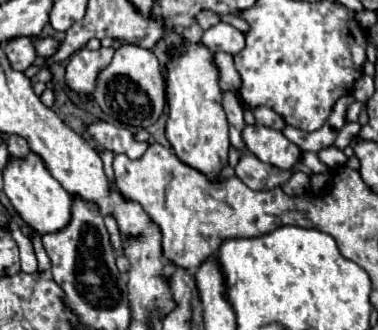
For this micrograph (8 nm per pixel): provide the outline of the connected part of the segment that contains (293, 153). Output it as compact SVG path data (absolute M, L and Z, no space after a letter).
M246 125L242 139L248 151L252 151L260 161L276 165L280 169L294 169L294 165L302 159L302 151L298 149L298 145L288 141L282 131L262 125Z

